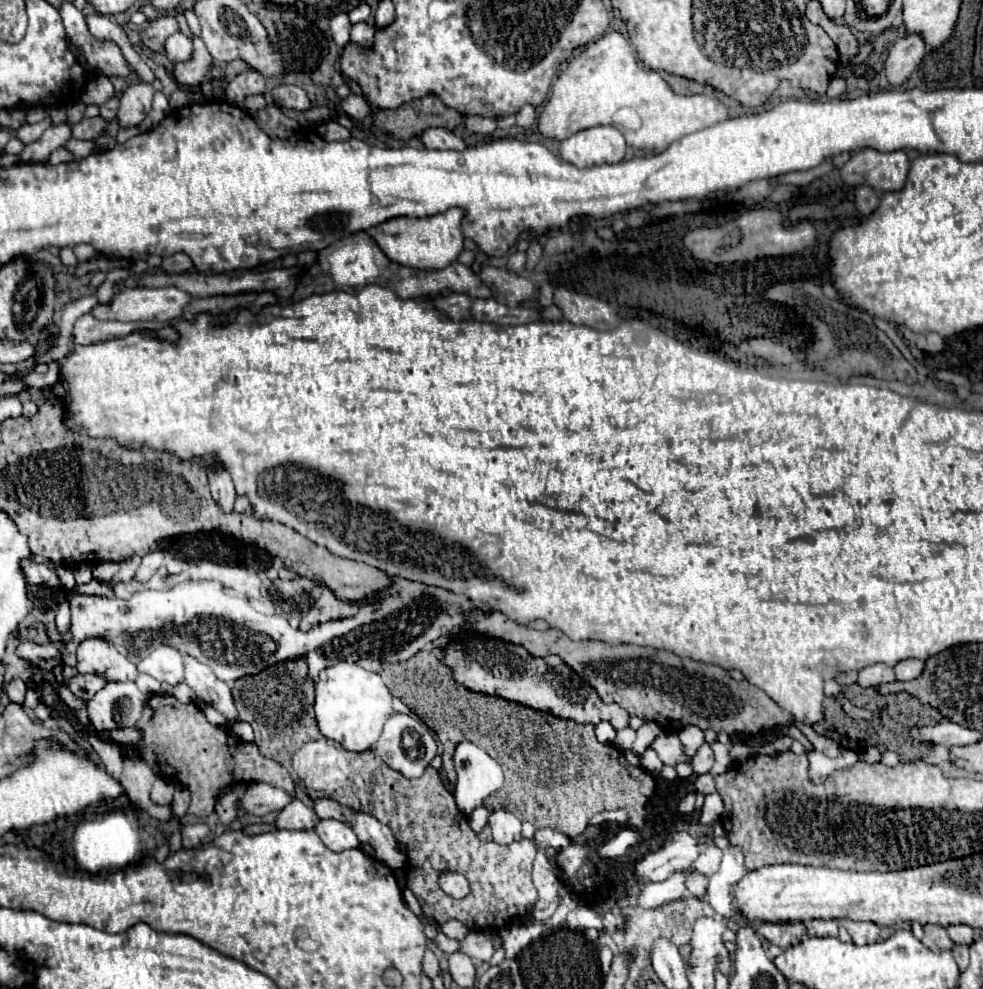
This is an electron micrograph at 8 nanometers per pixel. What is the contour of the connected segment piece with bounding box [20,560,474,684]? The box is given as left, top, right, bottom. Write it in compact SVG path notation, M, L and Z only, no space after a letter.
M22 560L20 568L28 586L58 588L70 602L72 638L64 648L64 664L72 666L72 654L76 652L78 644L90 638L106 640L128 660L138 664L144 658L144 652L140 652L140 642L144 642L140 634L150 632L146 640L148 650L154 648L156 642L172 644L180 652L188 652L198 662L210 666L212 672L228 684L244 674L258 674L276 662L296 658L300 654L308 656L310 674L314 680L318 678L318 672L324 666L332 666L334 660L358 662L362 658L376 656L382 662L404 662L416 652L430 648L438 636L462 626L466 622L466 612L474 608L474 602L464 596L440 590L436 586L394 578L388 592L380 594L380 604L364 606L352 618L326 622L304 634L286 618L260 614L250 606L248 600L226 594L220 582L184 582L170 590L142 590L132 594L128 600L120 600L108 596L84 596L66 590L48 566L32 560Z

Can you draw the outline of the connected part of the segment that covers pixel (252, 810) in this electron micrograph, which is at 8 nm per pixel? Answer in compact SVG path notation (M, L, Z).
M252 782L244 796L238 800L238 806L254 816L264 816L270 812L282 810L292 798L284 794L284 790L276 790L274 786L264 786L264 782Z

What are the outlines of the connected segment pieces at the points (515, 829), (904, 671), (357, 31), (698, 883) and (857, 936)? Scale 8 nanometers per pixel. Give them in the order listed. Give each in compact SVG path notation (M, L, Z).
M494 810L488 816L488 826L492 830L492 838L496 844L512 844L520 840L520 820L518 818L506 818L504 820L504 810Z
M906 658L906 660L900 660L896 666L894 666L894 672L896 672L896 680L914 680L922 674L924 670L924 662L922 660L916 660L916 658Z
M358 22L350 30L350 40L358 42L362 46L370 46L372 44L372 34L374 34L374 28L368 22Z
M692 870L692 872L686 876L686 888L688 888L696 898L704 898L706 888L708 888L708 880L706 880L700 872Z
M842 920L840 922L848 934L852 936L854 944L858 946L864 946L864 944L874 944L880 936L880 926L874 924L874 922L864 922L864 920Z

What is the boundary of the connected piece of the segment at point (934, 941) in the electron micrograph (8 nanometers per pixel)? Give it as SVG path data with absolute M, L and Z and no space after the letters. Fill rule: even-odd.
M928 924L928 926L924 926L924 940L922 940L922 944L928 950L932 950L932 952L944 952L944 950L950 950L954 942L948 938L946 928Z

